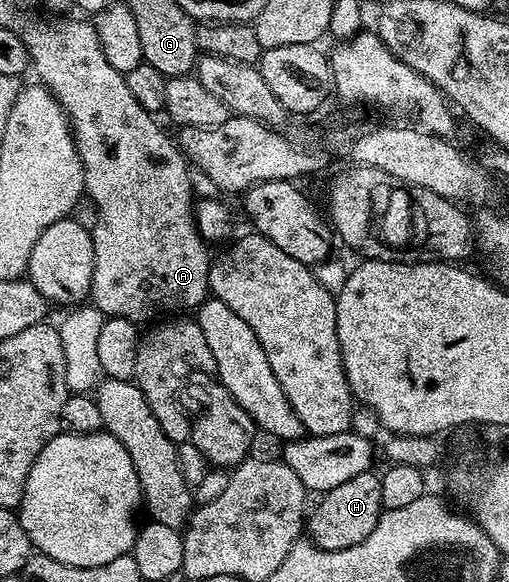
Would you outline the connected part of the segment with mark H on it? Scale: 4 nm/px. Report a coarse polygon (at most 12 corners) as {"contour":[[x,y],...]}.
{"contour":[[371,470],[321,493],[310,543],[348,550],[384,511]]}

